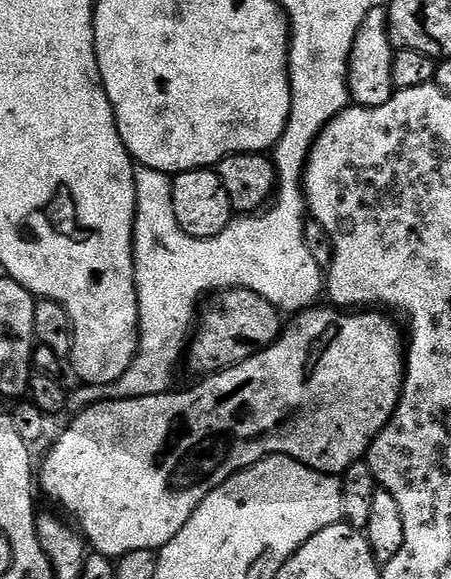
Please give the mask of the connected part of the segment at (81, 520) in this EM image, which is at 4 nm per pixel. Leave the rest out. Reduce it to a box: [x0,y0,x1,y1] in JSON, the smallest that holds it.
[38,307,406,558]

